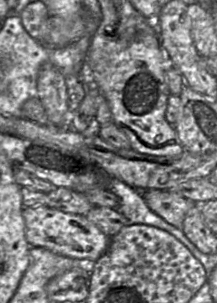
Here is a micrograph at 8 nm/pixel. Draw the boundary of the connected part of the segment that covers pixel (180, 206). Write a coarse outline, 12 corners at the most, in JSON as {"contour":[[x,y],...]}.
{"contour":[[144,190],[153,212],[181,230],[196,204],[177,193]]}

